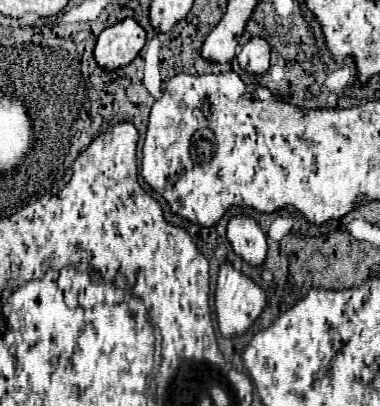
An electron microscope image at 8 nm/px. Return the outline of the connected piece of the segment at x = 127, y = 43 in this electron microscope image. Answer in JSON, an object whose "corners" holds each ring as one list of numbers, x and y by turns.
{"corners":[[126,18,100,32,94,46,94,60,106,72,118,70,130,64,144,44,144,28,134,18]]}

